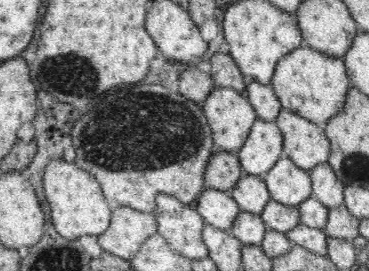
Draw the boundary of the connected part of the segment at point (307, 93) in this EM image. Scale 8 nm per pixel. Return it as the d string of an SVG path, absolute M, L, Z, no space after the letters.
M305 44L277 62L270 85L282 108L320 127L343 109L351 86L341 57L332 57Z

